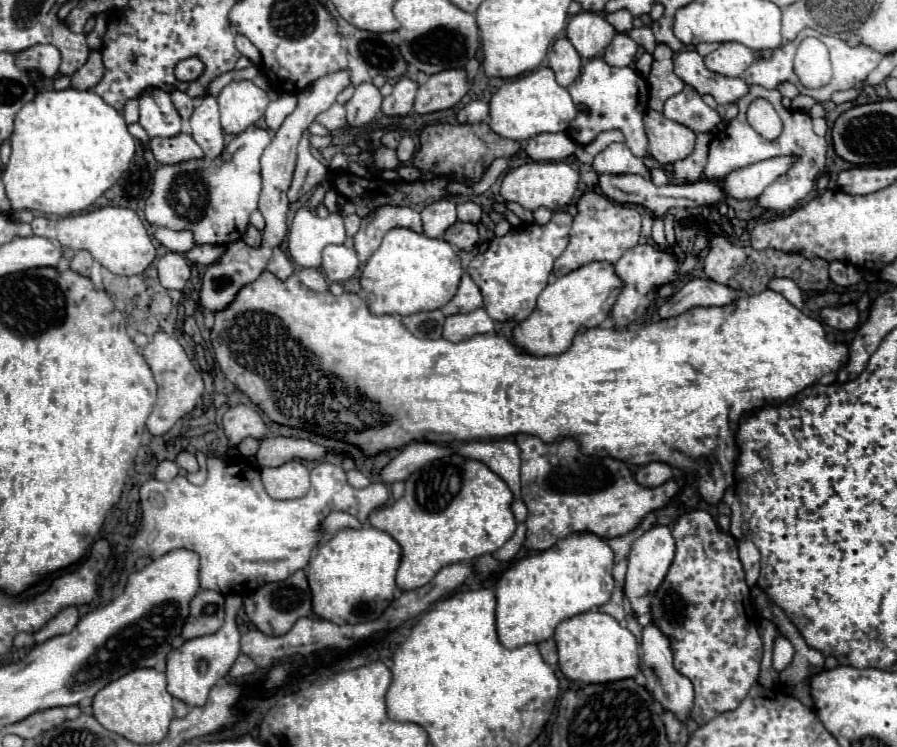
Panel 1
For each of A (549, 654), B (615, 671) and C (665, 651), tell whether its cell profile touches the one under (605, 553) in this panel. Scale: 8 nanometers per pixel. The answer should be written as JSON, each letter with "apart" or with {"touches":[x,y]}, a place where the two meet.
{"A":{"touches":[544,639]},"B":{"touches":[571,617]},"C":"apart"}

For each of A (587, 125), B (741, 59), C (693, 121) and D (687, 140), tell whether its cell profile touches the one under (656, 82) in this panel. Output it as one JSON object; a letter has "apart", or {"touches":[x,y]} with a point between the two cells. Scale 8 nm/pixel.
{"A":{"touches":[648,93]},"B":"apart","C":{"touches":[667,96]},"D":{"touches":[655,110]}}

